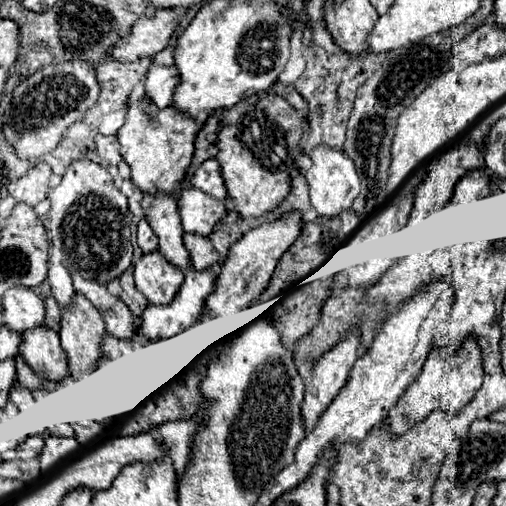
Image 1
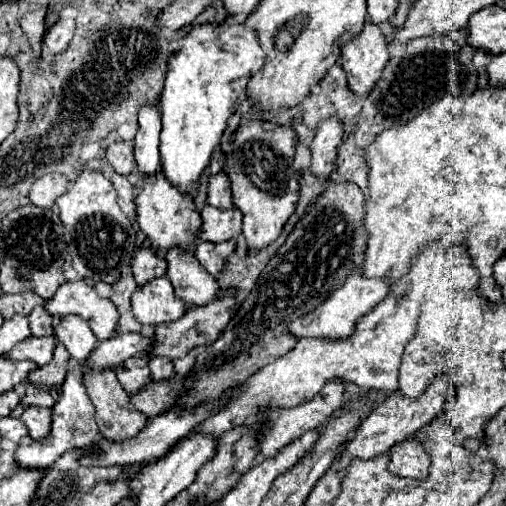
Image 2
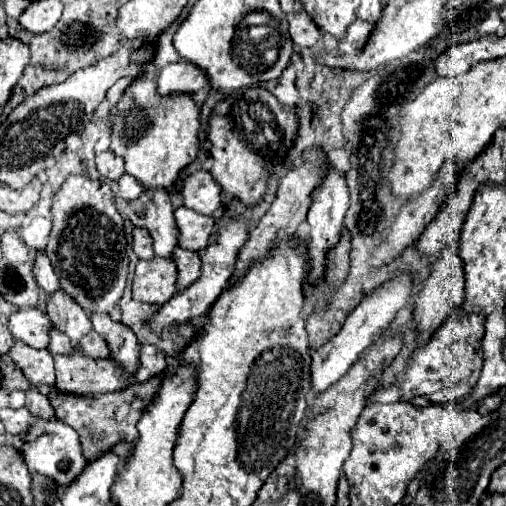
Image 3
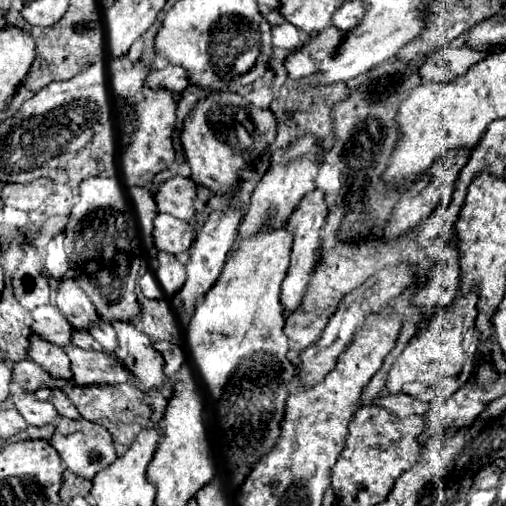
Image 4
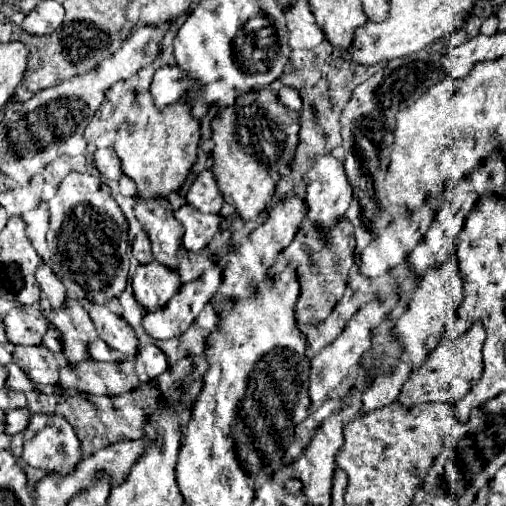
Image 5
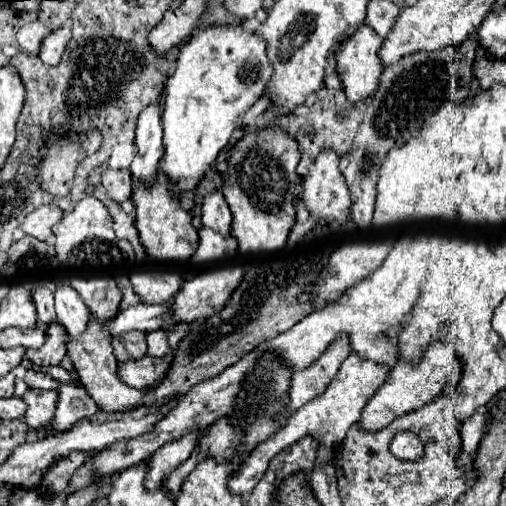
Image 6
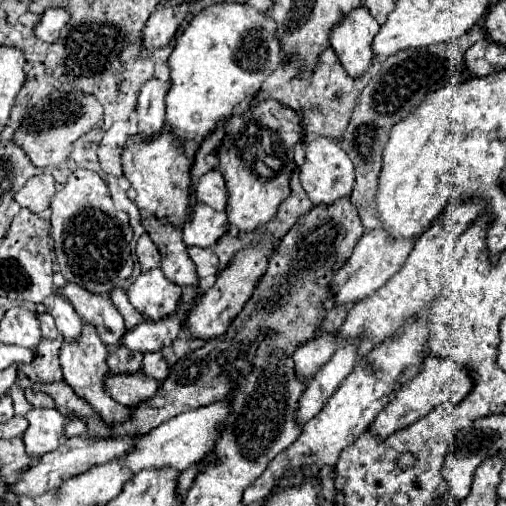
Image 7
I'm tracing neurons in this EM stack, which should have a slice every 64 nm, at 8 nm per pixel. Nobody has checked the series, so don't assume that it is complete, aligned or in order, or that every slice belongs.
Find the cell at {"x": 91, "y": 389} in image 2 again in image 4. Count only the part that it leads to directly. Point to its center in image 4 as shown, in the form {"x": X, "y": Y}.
{"x": 80, "y": 312}

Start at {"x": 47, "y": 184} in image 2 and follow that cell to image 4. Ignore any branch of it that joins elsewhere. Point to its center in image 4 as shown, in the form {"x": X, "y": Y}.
{"x": 25, "y": 196}

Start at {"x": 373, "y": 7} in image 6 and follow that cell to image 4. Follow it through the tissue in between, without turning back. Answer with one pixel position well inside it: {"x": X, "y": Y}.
{"x": 350, "y": 14}

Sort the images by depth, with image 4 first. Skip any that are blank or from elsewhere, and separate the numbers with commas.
4, 3, 5, 1, 7, 6, 2

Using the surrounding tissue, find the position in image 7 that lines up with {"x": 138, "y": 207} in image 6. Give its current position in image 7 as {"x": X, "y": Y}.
{"x": 138, "y": 182}

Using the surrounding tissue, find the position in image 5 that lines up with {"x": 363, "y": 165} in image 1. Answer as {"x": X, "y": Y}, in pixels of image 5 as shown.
{"x": 358, "y": 166}

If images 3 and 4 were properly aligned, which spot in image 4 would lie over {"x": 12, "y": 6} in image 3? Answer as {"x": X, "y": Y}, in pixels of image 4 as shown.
{"x": 20, "y": 4}

